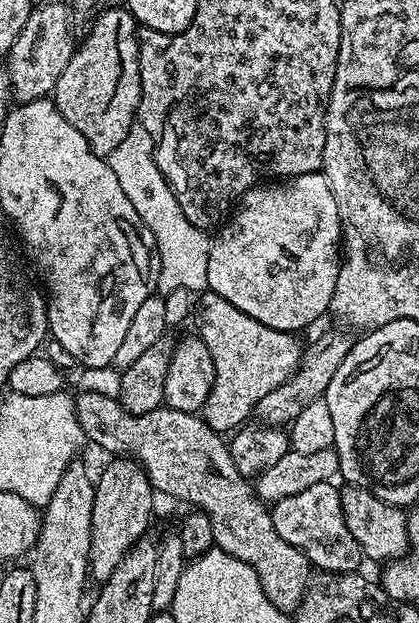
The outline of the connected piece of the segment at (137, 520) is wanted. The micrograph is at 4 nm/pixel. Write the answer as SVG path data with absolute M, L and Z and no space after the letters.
M114 458L111 464L96 476L92 502L92 534L90 535L89 575L95 581L107 580L120 566L124 554L136 541L147 535L150 515L154 512L156 493L142 465L133 458Z

